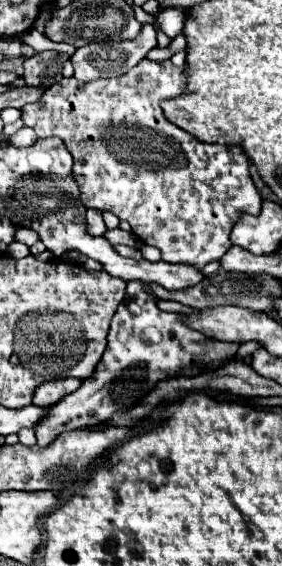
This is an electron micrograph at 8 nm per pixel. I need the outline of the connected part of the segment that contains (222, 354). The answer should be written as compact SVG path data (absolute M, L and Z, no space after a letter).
M129 281L127 297L111 321L109 343L95 367L95 373L85 379L75 393L49 407L53 415L49 415L41 427L35 427L37 443L39 447L47 447L61 433L95 427L97 423L109 419L113 411L129 411L129 407L135 407L157 385L157 381L171 377L181 367L189 367L193 363L211 365L225 361L237 353L237 347L239 343L215 341L189 329L177 313L159 311L157 299L145 291L145 285L141 281Z

